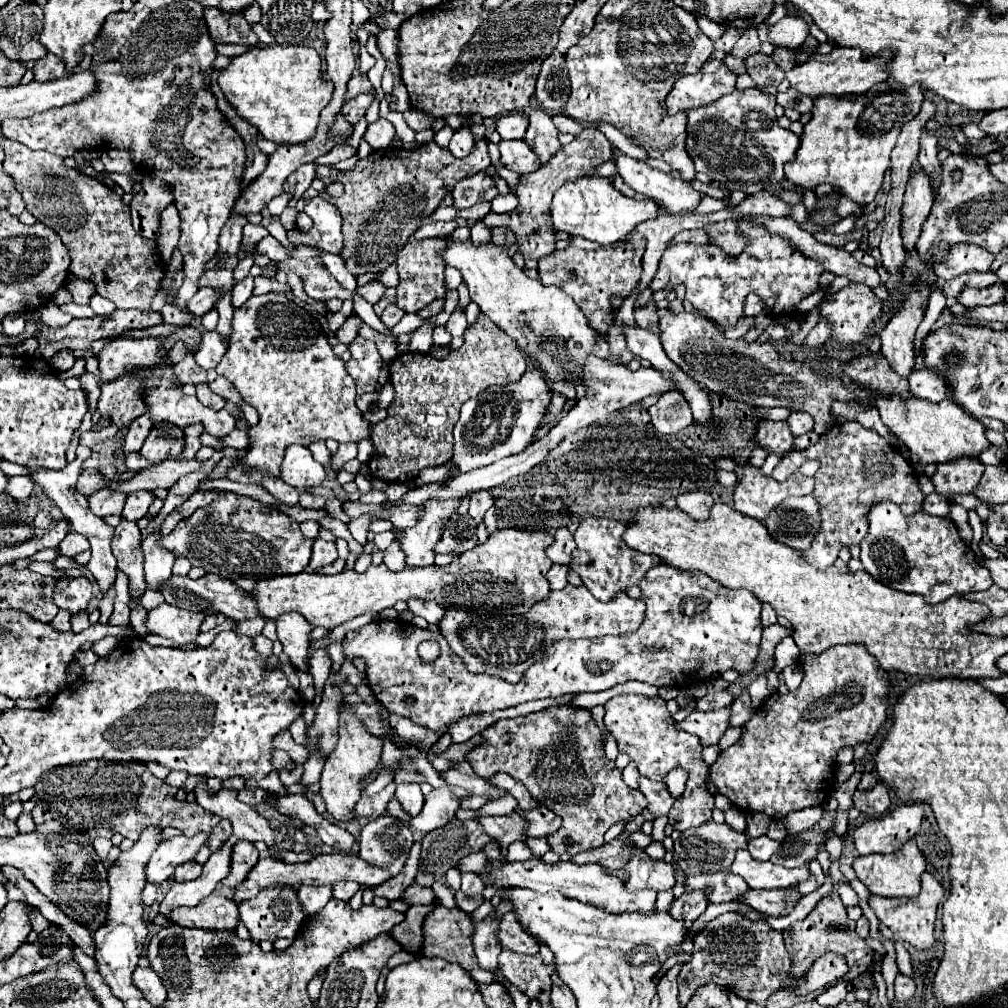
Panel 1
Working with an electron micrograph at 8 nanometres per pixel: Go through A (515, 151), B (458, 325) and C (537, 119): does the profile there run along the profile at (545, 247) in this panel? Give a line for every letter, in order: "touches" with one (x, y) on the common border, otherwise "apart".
A: touches (530, 172)
B: apart
C: touches (552, 158)

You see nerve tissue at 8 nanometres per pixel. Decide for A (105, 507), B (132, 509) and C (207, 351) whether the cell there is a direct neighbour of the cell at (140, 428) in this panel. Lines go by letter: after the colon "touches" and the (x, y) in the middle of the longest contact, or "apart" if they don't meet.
A: apart
B: apart
C: apart

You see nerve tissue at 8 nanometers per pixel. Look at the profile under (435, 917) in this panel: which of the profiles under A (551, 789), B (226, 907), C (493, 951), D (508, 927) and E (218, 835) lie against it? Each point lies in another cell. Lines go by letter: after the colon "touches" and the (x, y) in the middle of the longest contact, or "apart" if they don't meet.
A: apart
B: apart
C: touches (476, 956)
D: apart
E: apart

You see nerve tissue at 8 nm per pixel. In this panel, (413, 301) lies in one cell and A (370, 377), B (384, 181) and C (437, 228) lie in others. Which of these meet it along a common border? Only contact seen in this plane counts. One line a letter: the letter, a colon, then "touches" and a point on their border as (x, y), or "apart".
A: apart
B: touches (401, 250)
C: touches (428, 237)

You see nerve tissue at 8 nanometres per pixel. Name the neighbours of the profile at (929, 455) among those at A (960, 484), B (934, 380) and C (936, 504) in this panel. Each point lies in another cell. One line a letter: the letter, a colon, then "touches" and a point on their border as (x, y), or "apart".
A: touches (958, 458)
B: touches (928, 400)
C: apart

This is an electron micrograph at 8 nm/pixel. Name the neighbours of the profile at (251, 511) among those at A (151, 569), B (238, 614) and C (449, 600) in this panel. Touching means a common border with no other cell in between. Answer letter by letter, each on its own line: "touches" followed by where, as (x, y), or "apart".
A: touches (164, 547)
B: touches (221, 576)
C: touches (282, 574)

